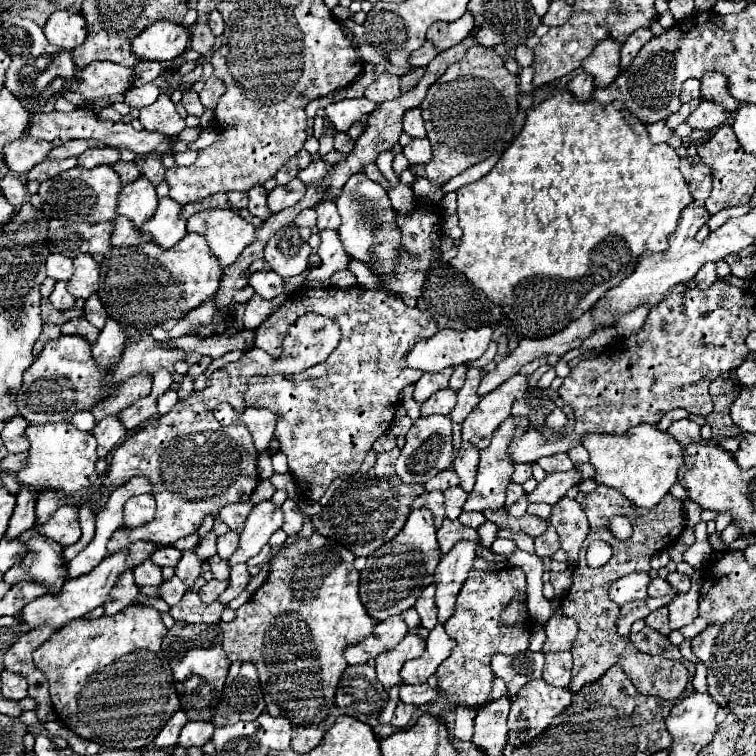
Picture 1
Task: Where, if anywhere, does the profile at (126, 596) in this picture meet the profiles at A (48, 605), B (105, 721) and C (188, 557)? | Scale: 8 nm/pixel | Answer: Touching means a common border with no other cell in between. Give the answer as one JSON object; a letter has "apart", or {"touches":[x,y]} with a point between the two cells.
{"A":{"touches":[115,583]},"B":{"touches":[121,611]},"C":"apart"}

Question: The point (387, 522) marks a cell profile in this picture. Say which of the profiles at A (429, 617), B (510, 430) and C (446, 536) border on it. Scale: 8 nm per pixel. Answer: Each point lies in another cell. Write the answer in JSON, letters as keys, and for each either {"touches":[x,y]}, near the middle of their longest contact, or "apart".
{"A":"apart","B":"apart","C":"apart"}

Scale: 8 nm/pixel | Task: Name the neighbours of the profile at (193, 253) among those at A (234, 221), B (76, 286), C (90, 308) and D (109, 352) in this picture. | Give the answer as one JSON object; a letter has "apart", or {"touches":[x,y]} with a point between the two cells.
{"A":{"touches":[208,247]},"B":{"touches":[99,278]},"C":{"touches":[102,304]},"D":{"touches":[117,321]}}

